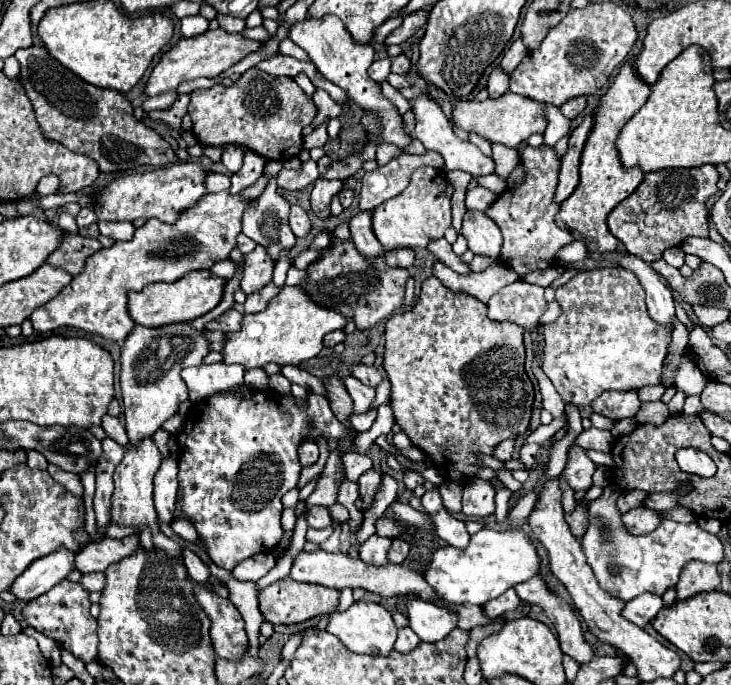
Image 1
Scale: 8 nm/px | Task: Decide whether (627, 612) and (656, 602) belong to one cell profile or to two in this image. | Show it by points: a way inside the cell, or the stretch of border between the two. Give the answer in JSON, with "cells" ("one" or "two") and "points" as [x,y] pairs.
{"cells":"one","points":[[641,605]]}

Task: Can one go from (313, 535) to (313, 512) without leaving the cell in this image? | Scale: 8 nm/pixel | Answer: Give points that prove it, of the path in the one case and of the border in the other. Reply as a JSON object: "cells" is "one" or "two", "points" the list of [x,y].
{"cells":"two","points":[[310,528],[325,529],[326,527],[328,527],[328,525],[331,525],[332,523]]}

